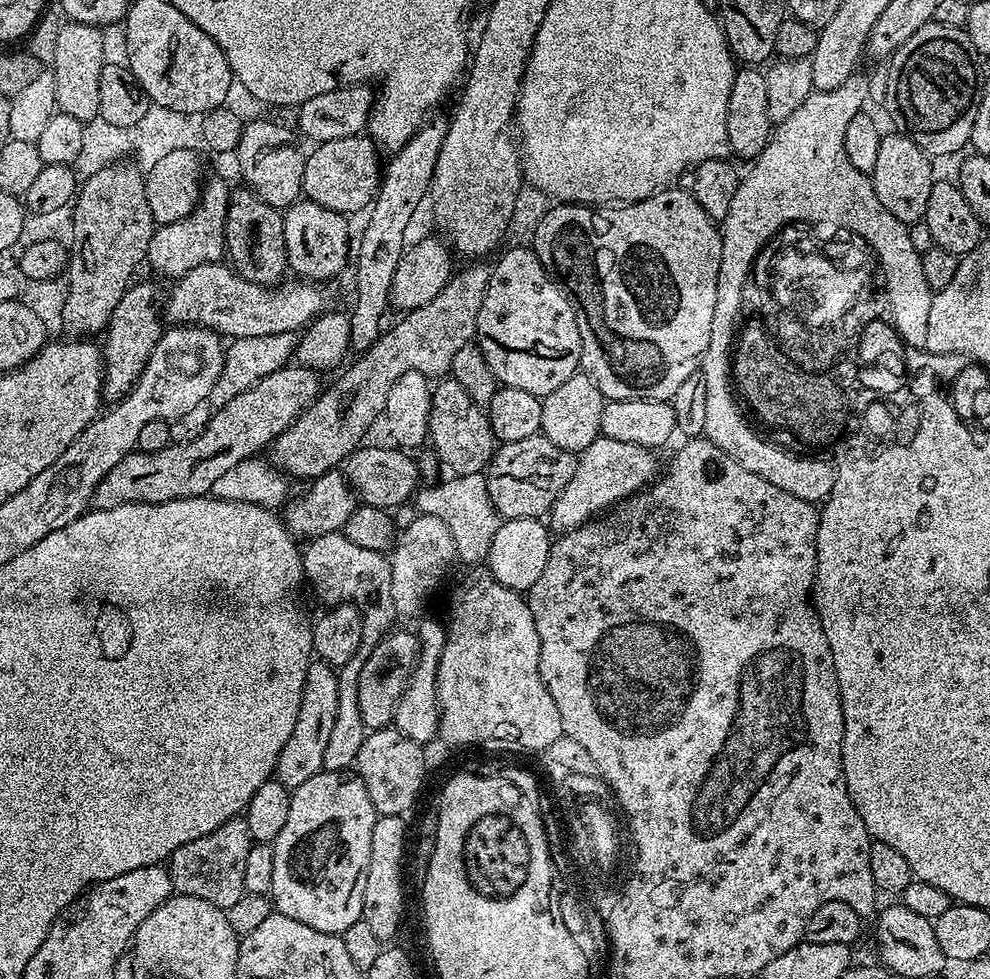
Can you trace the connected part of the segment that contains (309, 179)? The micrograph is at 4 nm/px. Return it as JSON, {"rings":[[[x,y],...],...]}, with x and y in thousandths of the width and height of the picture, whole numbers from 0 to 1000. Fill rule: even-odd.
{"rings":[[[365,137],[354,141],[337,141],[337,145],[320,147],[307,161],[306,199],[329,215],[348,219],[367,218],[380,203],[386,183],[385,152],[379,143]]]}

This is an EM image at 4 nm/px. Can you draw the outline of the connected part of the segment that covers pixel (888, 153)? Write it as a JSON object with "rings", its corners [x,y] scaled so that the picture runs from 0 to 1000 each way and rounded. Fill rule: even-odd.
{"rings":[[[901,133],[898,139],[897,136],[890,138],[889,148],[887,149],[887,166],[883,169],[883,174],[879,177],[883,198],[887,198],[887,206],[891,206],[891,210],[895,210],[895,215],[899,215],[899,219],[903,219],[903,223],[907,223],[915,230],[930,228],[935,219],[935,205],[939,203],[939,194],[943,187],[940,166],[942,168],[942,164],[937,156],[932,155],[912,135]]]}

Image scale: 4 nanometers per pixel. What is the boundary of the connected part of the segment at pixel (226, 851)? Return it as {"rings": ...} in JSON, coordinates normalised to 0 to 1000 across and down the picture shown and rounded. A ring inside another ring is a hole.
{"rings":[[[239,836],[220,844],[220,848],[212,848],[212,852],[204,852],[204,856],[196,856],[196,860],[188,860],[188,864],[180,864],[168,879],[175,912],[204,917],[217,927],[229,930],[236,925],[248,913],[248,876],[256,861],[248,840]]]}

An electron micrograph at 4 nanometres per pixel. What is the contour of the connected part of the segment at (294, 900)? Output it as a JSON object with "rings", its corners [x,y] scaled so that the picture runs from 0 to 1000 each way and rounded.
{"rings":[[[355,788],[317,791],[317,795],[294,806],[293,828],[281,856],[275,859],[277,868],[277,901],[273,918],[278,931],[309,942],[317,950],[346,954],[358,942],[366,939],[366,921],[370,913],[370,893],[374,885],[374,852],[382,830],[370,811],[370,803]]]}

